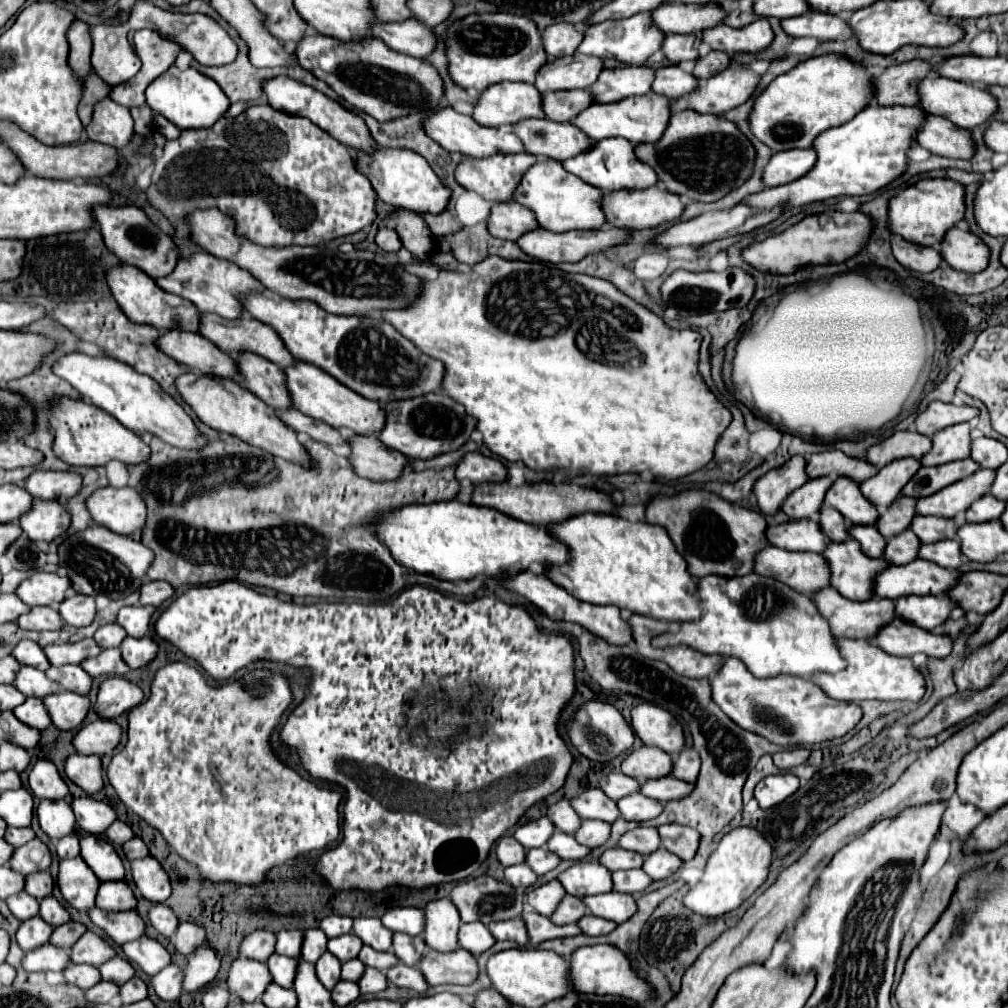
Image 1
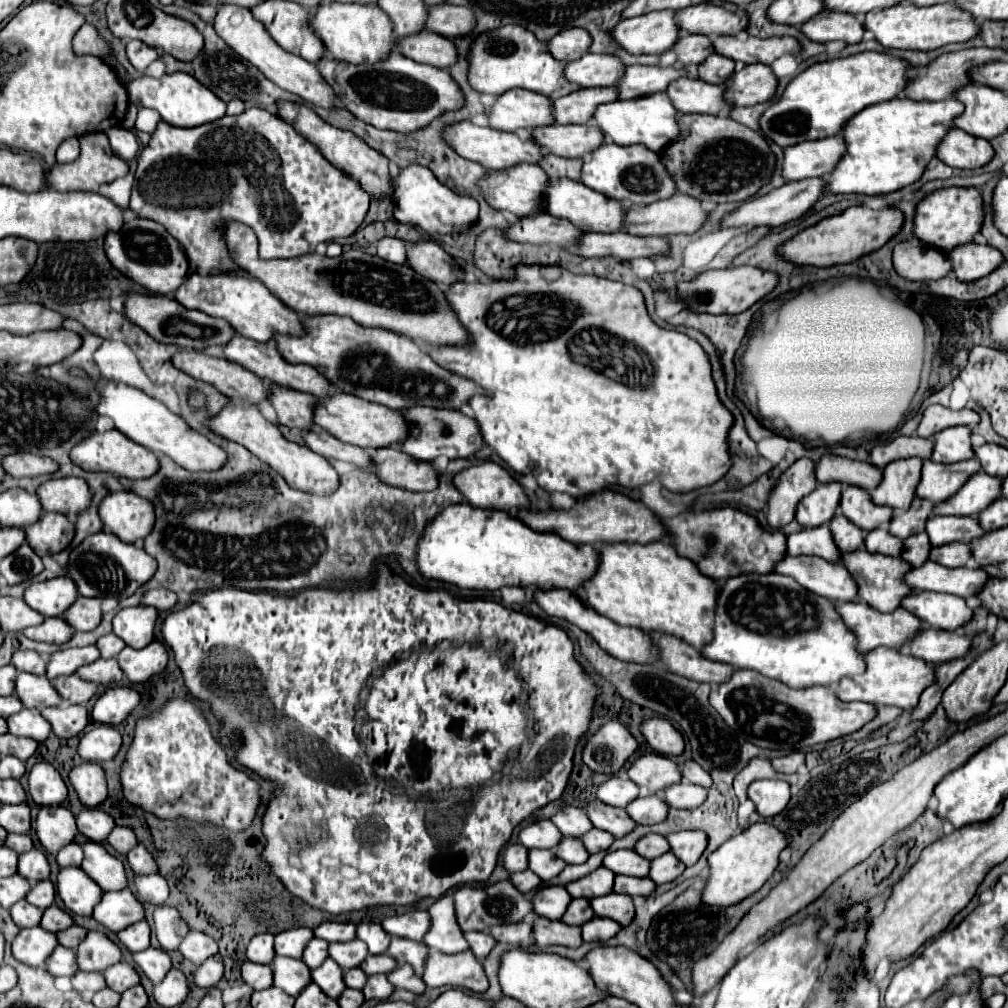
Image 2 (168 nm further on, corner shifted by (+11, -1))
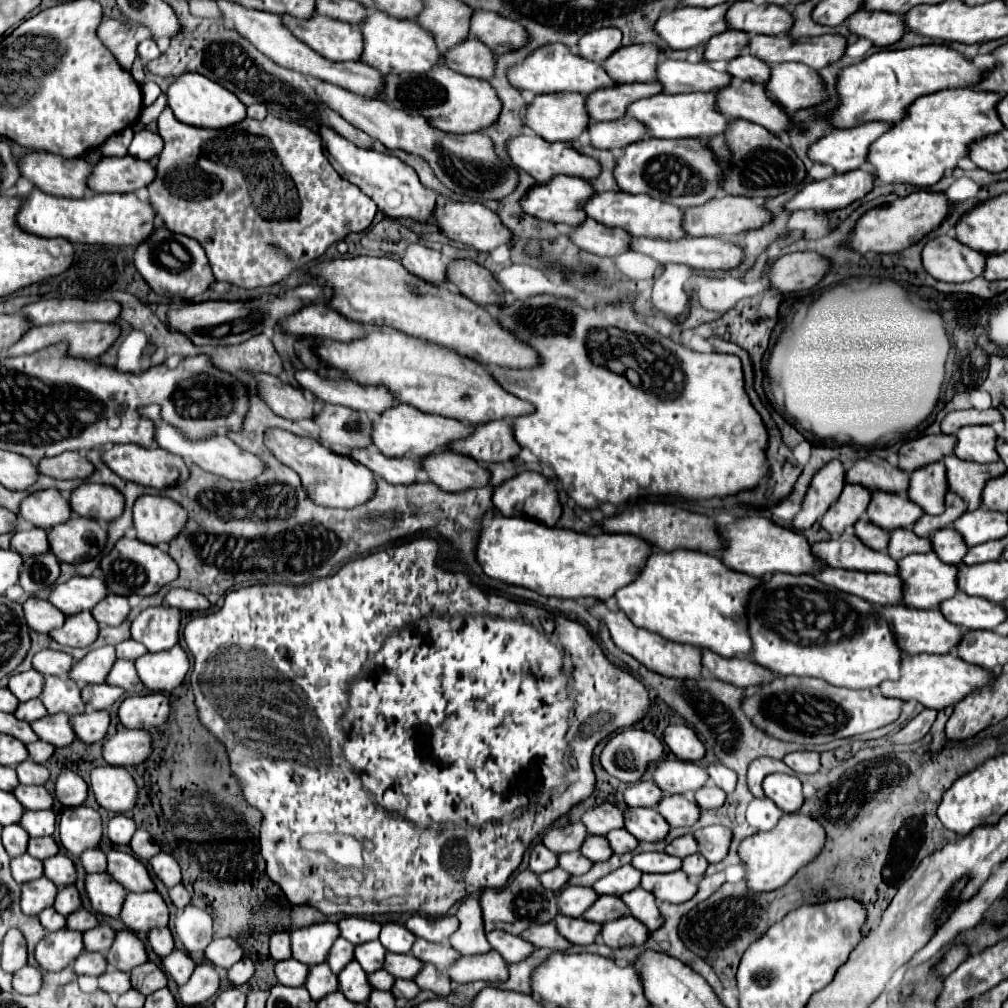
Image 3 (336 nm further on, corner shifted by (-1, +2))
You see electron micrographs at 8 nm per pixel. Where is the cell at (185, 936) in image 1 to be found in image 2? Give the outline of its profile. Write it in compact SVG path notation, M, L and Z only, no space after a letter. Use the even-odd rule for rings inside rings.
M192 930L180 944L180 952L184 958L188 958L190 962L194 962L196 966L198 964L204 964L210 956L218 954L218 944L206 936L204 932L198 932L198 930Z

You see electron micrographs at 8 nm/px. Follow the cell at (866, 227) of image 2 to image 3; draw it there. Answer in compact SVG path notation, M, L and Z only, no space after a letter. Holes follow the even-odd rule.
M914 191L908 197L896 199L894 203L874 207L866 211L854 225L854 233L848 237L848 245L852 251L866 255L868 251L874 253L898 253L912 243L918 243L926 233L942 223L942 219L950 211L950 201L944 193L928 193L928 191Z

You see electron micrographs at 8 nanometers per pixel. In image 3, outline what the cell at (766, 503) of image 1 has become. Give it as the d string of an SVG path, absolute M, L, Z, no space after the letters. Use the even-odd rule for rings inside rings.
M830 461L826 463L810 481L802 509L796 513L792 519L792 527L798 531L810 529L824 513L826 509L840 497L842 487L844 487L844 465L840 461Z

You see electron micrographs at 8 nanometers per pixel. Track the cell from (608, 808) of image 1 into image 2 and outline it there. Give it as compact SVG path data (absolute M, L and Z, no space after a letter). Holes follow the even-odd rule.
M600 800L590 802L586 806L586 812L588 812L588 816L596 828L606 830L616 838L630 834L638 826L638 824L634 824L634 820L630 820L630 816L626 814L624 808L614 808L614 806L608 806Z

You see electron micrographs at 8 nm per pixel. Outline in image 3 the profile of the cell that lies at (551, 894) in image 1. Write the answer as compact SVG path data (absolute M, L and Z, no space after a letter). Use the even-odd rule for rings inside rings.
M564 887L558 895L558 909L562 915L568 917L580 917L594 901L598 895L590 887Z

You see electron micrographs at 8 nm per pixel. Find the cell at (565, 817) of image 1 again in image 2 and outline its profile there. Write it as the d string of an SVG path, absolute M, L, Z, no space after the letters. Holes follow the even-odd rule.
M566 806L566 808L562 808L562 810L552 818L552 822L558 824L558 830L560 830L564 836L574 836L574 838L584 836L588 830L594 828L594 826L590 824L590 818L586 816L586 810L584 810L584 808L576 808L576 806Z

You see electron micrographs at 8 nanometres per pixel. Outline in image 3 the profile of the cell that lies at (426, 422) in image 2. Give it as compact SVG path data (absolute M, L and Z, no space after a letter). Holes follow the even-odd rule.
M506 419L476 425L468 437L452 441L448 447L478 463L504 463L520 451Z

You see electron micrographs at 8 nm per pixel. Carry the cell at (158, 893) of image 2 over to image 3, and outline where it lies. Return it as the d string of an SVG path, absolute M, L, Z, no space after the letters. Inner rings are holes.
M182 883L174 885L172 889L168 889L168 895L170 895L170 901L176 905L176 907L186 907L188 901L190 901L190 895L186 891L186 887Z

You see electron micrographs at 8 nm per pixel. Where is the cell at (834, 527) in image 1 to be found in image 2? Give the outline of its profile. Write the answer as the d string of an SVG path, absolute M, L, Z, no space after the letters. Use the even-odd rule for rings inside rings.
M836 514L832 518L830 530L836 546L842 548L842 552L854 552L854 548L864 546L864 532L858 526L854 526L850 520L846 520L846 516L842 514Z

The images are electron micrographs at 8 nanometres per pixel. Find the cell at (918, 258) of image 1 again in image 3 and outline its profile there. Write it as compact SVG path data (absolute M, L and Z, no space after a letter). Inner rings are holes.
M950 235L930 239L922 249L922 265L928 275L946 283L964 283L982 275L984 255L962 245Z

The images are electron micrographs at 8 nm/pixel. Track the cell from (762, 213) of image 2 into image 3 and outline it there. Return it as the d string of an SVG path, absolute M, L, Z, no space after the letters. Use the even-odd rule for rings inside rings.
M864 169L848 171L842 175L832 175L822 181L812 181L804 189L800 189L792 199L784 203L784 209L794 211L834 211L848 207L856 199L864 197L874 187L870 181L870 173Z

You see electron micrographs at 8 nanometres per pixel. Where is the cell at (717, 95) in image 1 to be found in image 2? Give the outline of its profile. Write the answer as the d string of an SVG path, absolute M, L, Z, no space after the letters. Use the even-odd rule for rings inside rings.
M750 64L726 82L726 98L738 106L754 106L774 98L778 78L766 64Z

